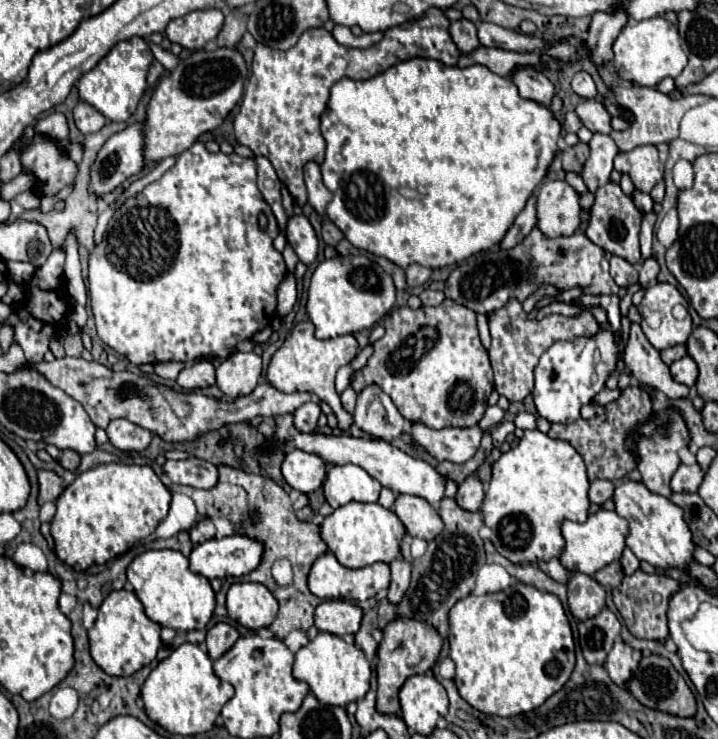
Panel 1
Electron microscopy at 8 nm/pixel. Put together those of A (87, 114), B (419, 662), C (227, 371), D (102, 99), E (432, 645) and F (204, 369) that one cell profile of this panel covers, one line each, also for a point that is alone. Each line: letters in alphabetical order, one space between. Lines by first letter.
A
B E
C
D
F

